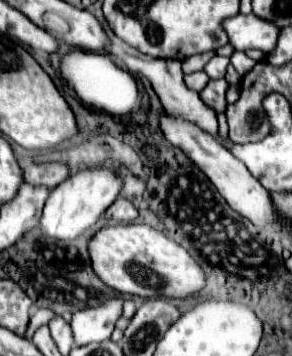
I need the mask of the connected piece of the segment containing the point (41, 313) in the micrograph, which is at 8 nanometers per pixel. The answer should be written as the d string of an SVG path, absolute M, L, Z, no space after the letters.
M39 309L39 311L35 311L35 313L33 313L33 317L31 317L31 321L29 321L29 327L27 327L25 337L27 337L27 339L31 339L33 331L35 331L39 325L47 325L53 317L55 317L55 313L53 313L51 309Z

